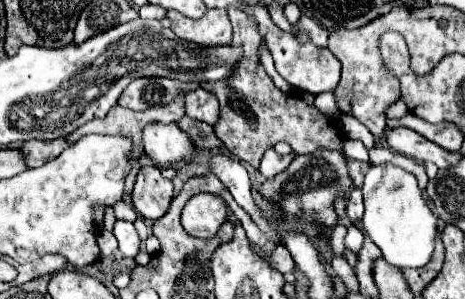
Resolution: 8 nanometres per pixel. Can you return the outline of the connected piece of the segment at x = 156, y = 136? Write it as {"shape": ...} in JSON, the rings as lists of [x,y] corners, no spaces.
{"shape":[[[151,123],[143,129],[143,147],[147,157],[157,167],[169,167],[177,161],[191,161],[195,157],[195,145],[187,139],[175,123]]]}

